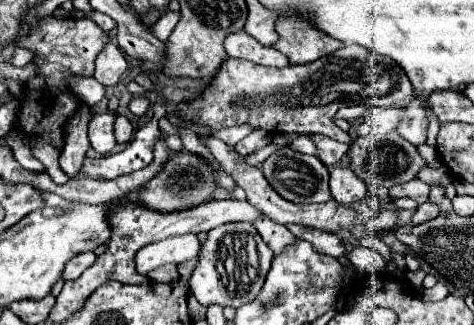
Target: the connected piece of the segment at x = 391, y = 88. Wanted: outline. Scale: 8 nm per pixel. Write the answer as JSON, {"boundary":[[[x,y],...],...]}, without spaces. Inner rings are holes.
{"boundary":[[[345,45],[319,61],[283,69],[261,67],[243,59],[227,59],[213,79],[211,89],[189,103],[179,103],[179,115],[211,129],[251,123],[269,133],[321,133],[349,145],[351,137],[331,123],[337,109],[359,103],[369,107],[401,107],[411,95],[413,87],[395,61],[367,51],[361,45]]]}

